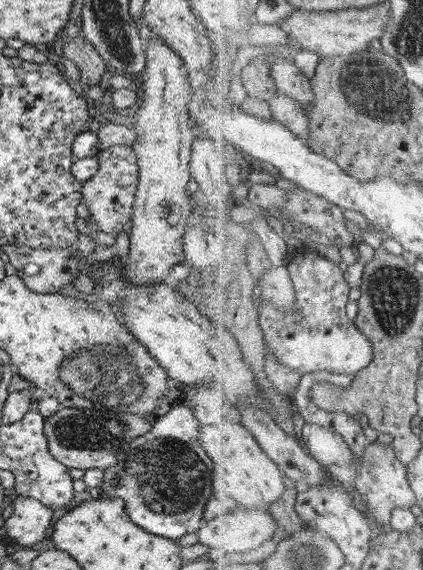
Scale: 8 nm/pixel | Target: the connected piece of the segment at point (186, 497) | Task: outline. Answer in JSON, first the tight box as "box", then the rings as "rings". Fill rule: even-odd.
{"box":[101,402,210,541],"rings":[[[183,402],[174,405],[163,416],[156,416],[151,430],[122,445],[115,453],[116,465],[106,467],[103,472],[101,493],[107,498],[120,498],[125,503],[127,518],[142,530],[161,538],[187,541],[194,538],[202,526],[202,512],[206,499],[210,497],[210,459],[204,455],[197,440],[199,423],[192,410]]]}

